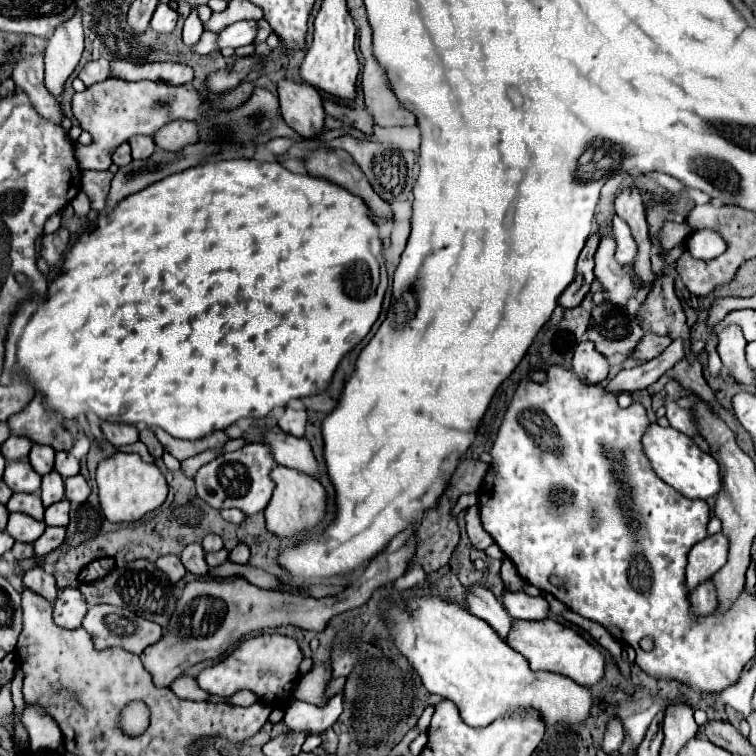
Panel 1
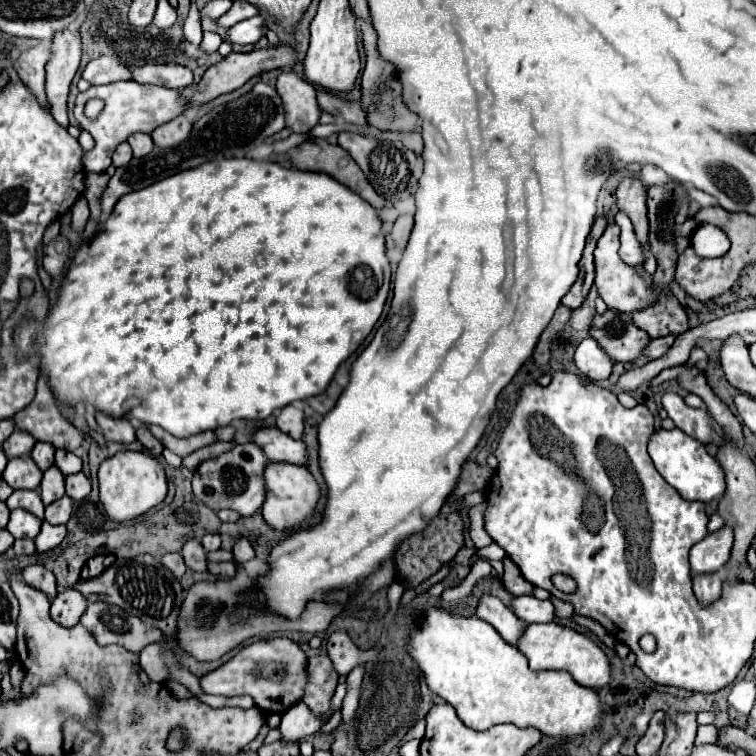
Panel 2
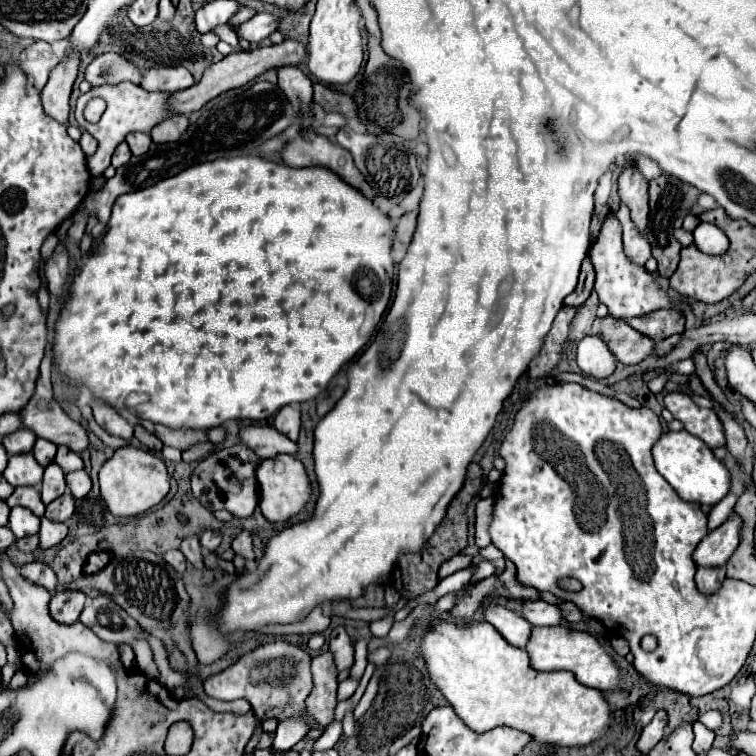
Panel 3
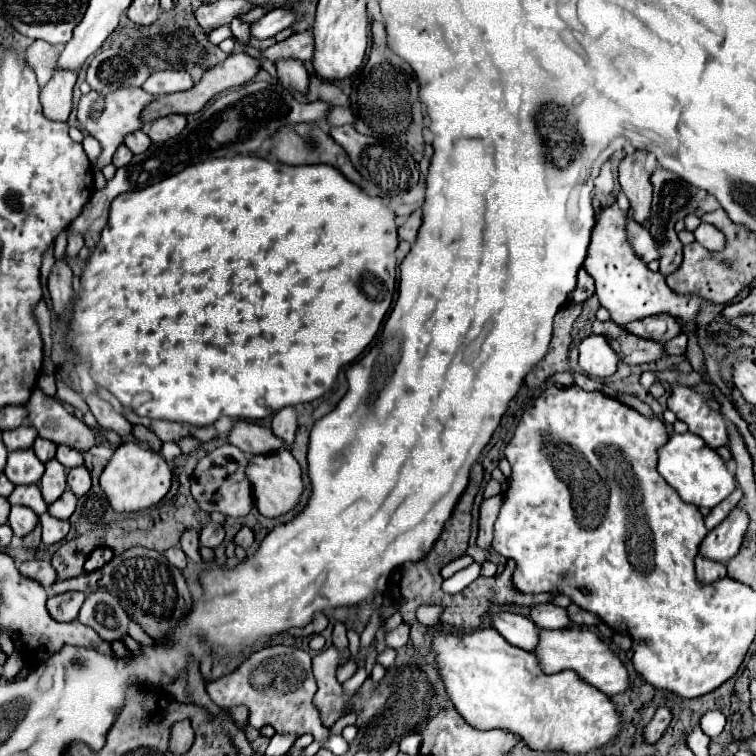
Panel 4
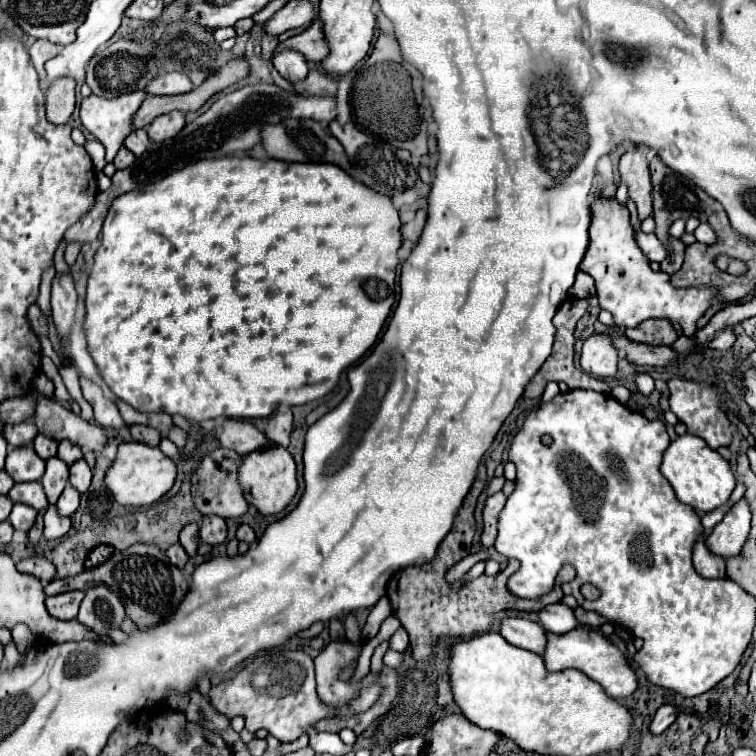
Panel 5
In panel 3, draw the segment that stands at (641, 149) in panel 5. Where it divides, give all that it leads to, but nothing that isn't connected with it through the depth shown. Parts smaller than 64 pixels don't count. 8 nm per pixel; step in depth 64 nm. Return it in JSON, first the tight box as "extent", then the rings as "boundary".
{"extent":[618,166,648,230],"boundary":[[[626,166],[618,178],[618,194],[620,202],[630,208],[630,216],[638,230],[646,230],[648,226],[648,182],[640,174],[638,168]]]}

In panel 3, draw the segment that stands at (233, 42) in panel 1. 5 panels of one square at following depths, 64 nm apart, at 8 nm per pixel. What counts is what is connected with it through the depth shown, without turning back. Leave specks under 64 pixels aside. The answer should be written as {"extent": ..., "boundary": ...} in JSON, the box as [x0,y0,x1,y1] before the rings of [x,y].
{"extent":[236,12,278,42],"boundary":[[[262,12],[262,14],[256,14],[254,18],[250,18],[248,22],[242,22],[236,28],[236,36],[242,40],[248,40],[248,42],[260,42],[266,36],[270,36],[276,30],[276,26],[278,26],[276,16]]]}

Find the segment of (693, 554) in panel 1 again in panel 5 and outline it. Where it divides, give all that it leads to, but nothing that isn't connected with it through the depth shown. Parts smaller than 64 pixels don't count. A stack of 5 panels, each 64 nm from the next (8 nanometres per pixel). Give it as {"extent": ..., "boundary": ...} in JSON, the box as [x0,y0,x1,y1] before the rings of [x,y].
{"extent":[706,498,750,558],"boundary":[[[742,498],[706,536],[706,546],[710,546],[710,550],[714,550],[716,554],[722,554],[722,558],[738,556],[750,532],[750,516],[750,508]]]}

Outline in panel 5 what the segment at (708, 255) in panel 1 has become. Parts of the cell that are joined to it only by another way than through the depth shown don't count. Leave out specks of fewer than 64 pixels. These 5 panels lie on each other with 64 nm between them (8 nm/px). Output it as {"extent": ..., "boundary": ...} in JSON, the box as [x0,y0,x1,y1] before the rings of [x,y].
{"extent":[694,222,718,244],"boundary":[[[702,222],[696,230],[694,230],[694,236],[696,236],[696,240],[698,242],[702,242],[702,244],[714,244],[714,242],[718,242],[718,236],[714,234],[714,230],[710,228],[710,224],[708,222]]]}

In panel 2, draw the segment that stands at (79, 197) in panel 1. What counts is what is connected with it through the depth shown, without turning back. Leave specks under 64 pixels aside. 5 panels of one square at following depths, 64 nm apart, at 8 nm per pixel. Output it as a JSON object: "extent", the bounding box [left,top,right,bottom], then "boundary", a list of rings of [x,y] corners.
{"extent":[72,196,90,230],"boundary":[[[84,196],[78,198],[78,204],[72,206],[72,228],[74,230],[84,230],[86,220],[88,220],[90,212],[88,212],[88,202]]]}

